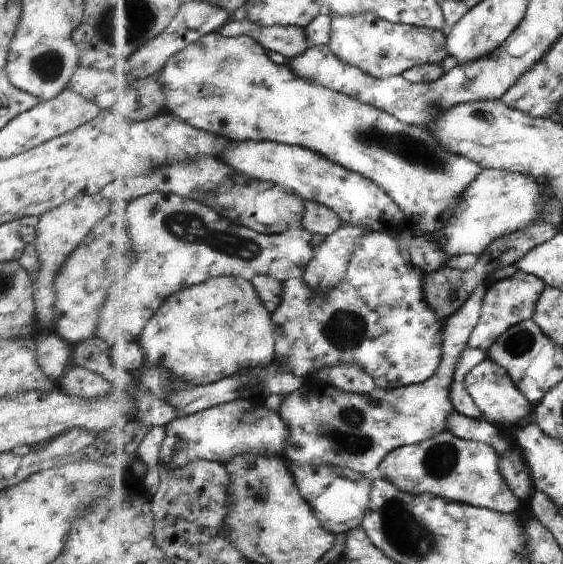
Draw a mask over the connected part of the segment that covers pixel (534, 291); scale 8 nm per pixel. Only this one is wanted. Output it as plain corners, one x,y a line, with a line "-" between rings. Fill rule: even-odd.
519,270
511,277
501,278
488,288
482,301
482,315
478,327
470,337
470,346
488,352
494,347
499,337
514,325
525,320
531,320
535,315
537,303
542,293
546,291
546,283
533,274

